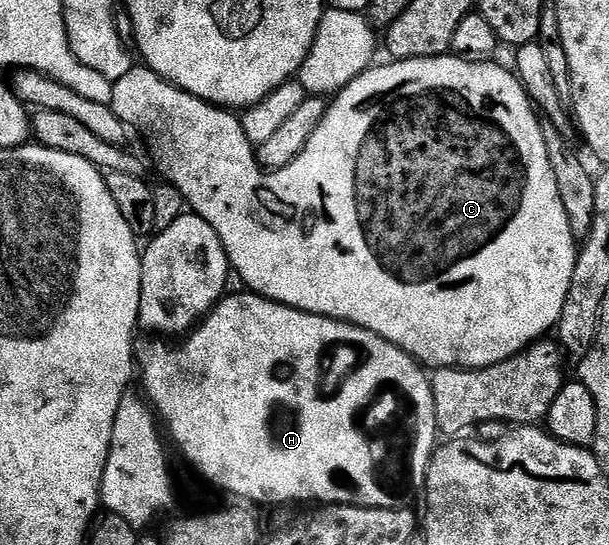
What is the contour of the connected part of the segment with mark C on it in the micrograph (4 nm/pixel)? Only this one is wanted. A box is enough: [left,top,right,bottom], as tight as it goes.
[112,54,579,369]

